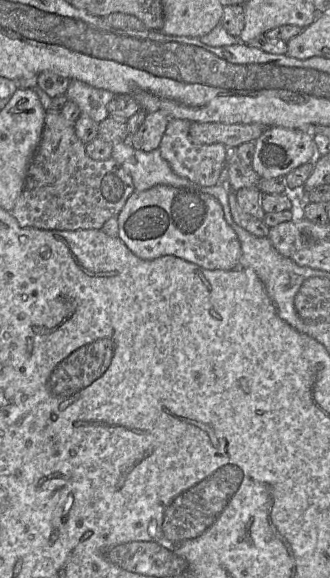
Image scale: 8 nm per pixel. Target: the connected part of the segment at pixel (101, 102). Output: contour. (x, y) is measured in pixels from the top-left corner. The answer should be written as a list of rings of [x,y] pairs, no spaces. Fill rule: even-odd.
[[[71,80],[65,95],[68,101],[77,104],[81,115],[87,115],[97,123],[109,117],[107,105],[116,96],[110,91],[92,87],[79,80]]]

